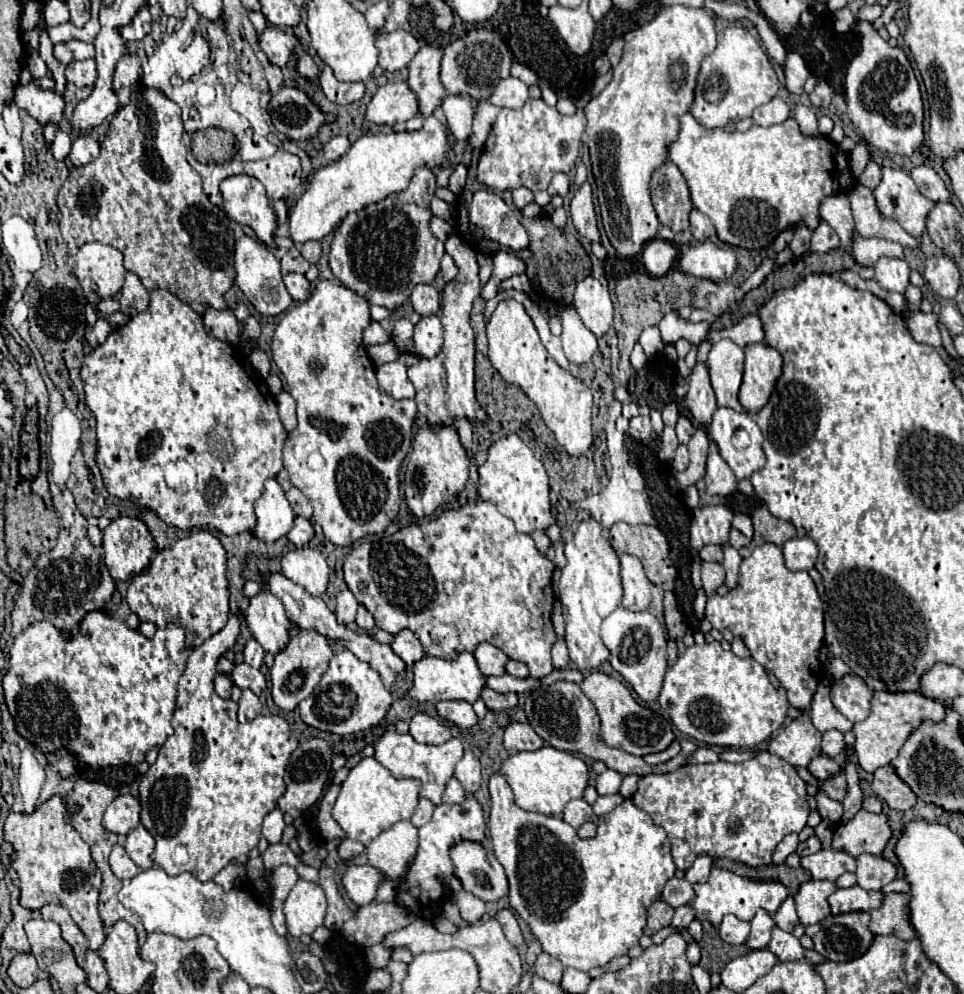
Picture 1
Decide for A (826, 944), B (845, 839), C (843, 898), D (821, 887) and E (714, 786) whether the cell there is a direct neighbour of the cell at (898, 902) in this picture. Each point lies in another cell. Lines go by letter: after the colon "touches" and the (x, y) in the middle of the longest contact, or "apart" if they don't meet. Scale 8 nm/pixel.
A: touches (869, 923)
B: apart
C: touches (881, 904)
D: apart
E: apart

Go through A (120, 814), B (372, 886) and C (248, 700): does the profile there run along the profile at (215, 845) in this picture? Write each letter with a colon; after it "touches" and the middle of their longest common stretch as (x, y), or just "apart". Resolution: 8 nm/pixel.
A: touches (140, 809)
B: apart
C: touches (246, 720)

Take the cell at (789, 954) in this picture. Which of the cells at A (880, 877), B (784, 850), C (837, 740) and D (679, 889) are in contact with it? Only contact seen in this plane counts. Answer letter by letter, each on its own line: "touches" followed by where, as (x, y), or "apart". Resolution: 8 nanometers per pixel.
A: apart
B: apart
C: apart
D: apart

